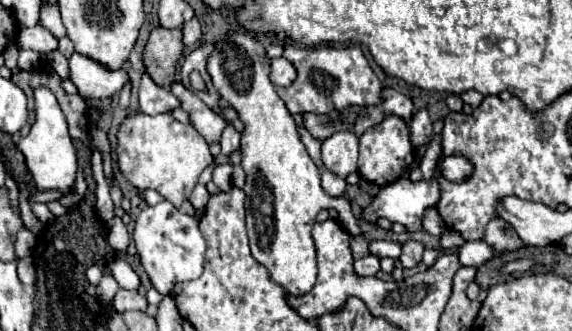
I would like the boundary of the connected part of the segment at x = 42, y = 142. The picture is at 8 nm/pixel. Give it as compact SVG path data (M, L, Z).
M39 85L35 89L35 113L37 113L37 119L35 119L29 135L17 143L17 147L25 155L25 161L27 161L31 175L33 175L35 187L39 191L73 187L75 175L77 175L77 153L75 153L73 141L71 141L71 135L67 131L65 115L61 111L53 91L49 91L47 87Z

